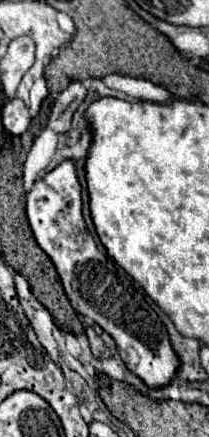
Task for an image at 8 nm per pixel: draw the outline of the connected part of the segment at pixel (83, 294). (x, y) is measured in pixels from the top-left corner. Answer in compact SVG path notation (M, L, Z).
M65 160L59 168L47 172L33 184L27 194L27 218L39 248L57 268L73 310L99 324L117 342L121 360L139 380L145 382L145 386L169 386L181 368L181 358L173 350L161 318L155 310L151 310L151 300L145 292L139 292L143 288L109 256L101 254L87 232L81 214L81 186L71 160Z

